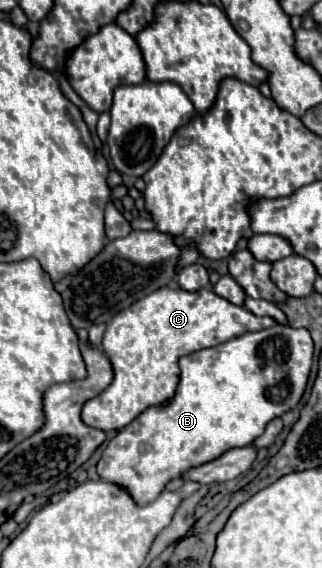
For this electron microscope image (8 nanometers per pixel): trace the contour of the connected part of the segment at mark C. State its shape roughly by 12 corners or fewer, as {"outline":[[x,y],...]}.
{"outline":[[159,288],[109,322],[115,378],[83,422],[167,404],[181,356],[271,328],[213,290]]}

